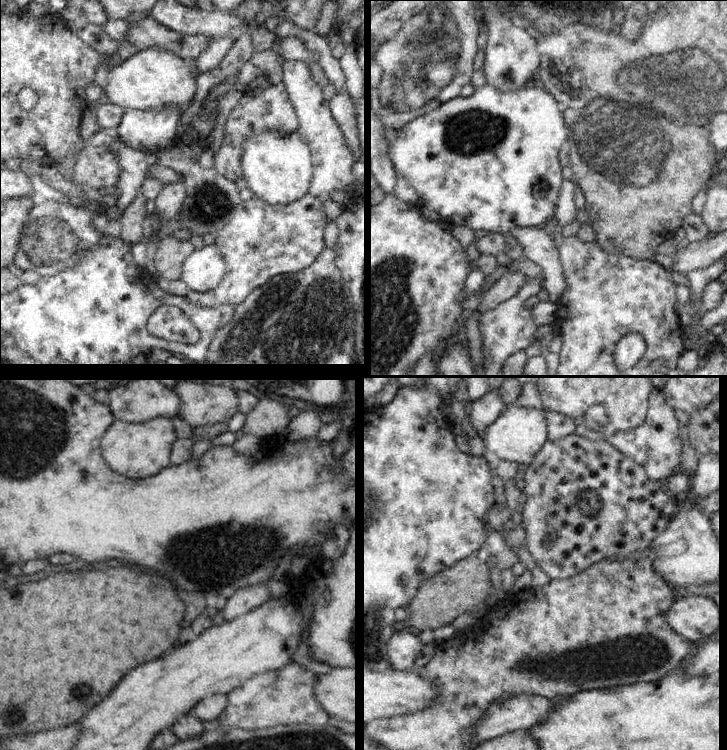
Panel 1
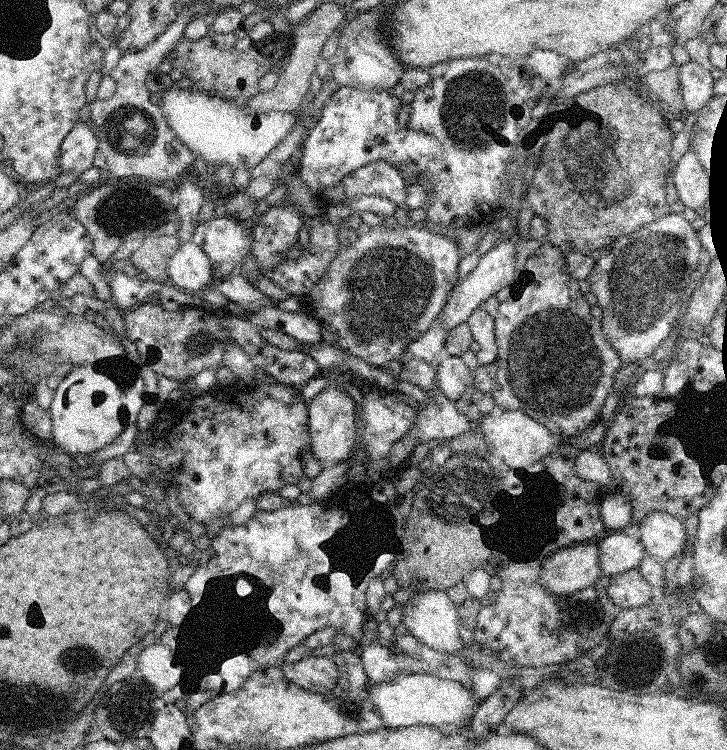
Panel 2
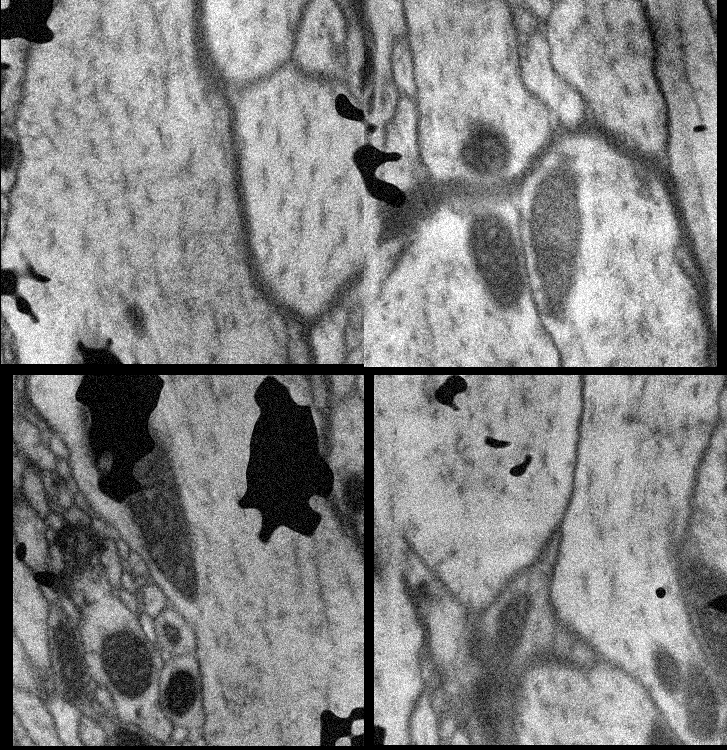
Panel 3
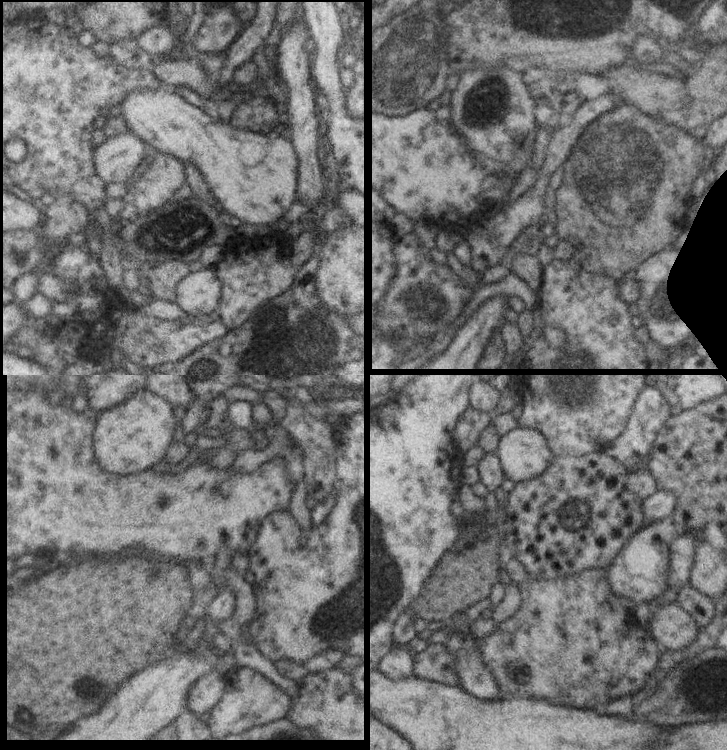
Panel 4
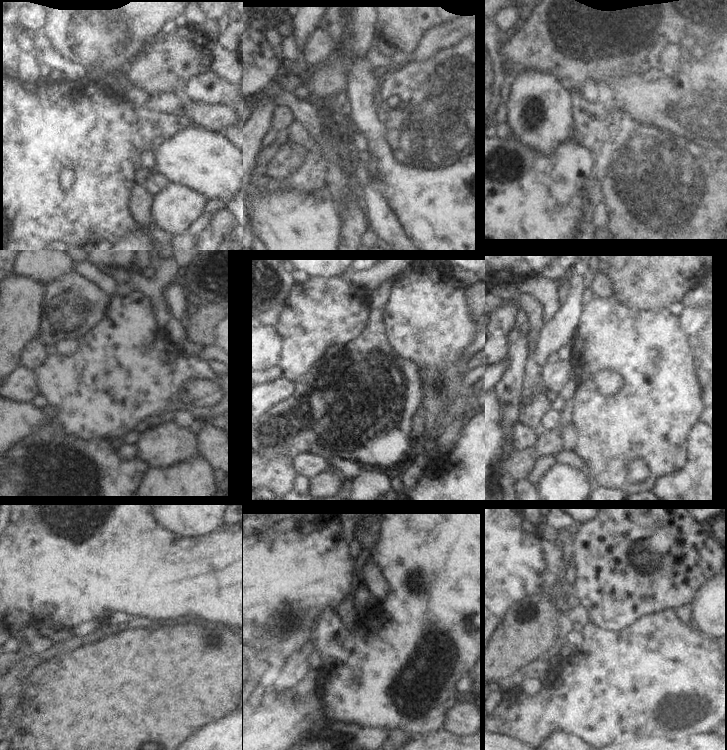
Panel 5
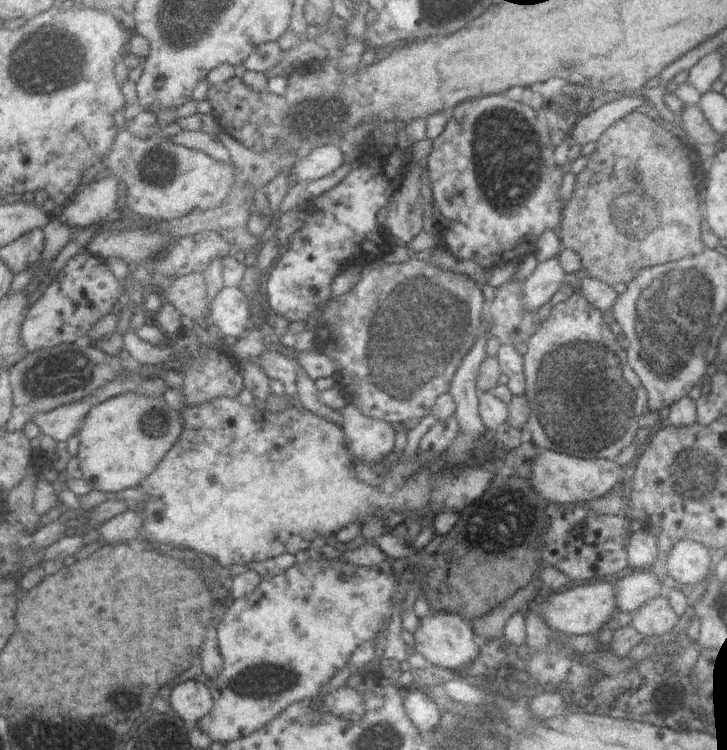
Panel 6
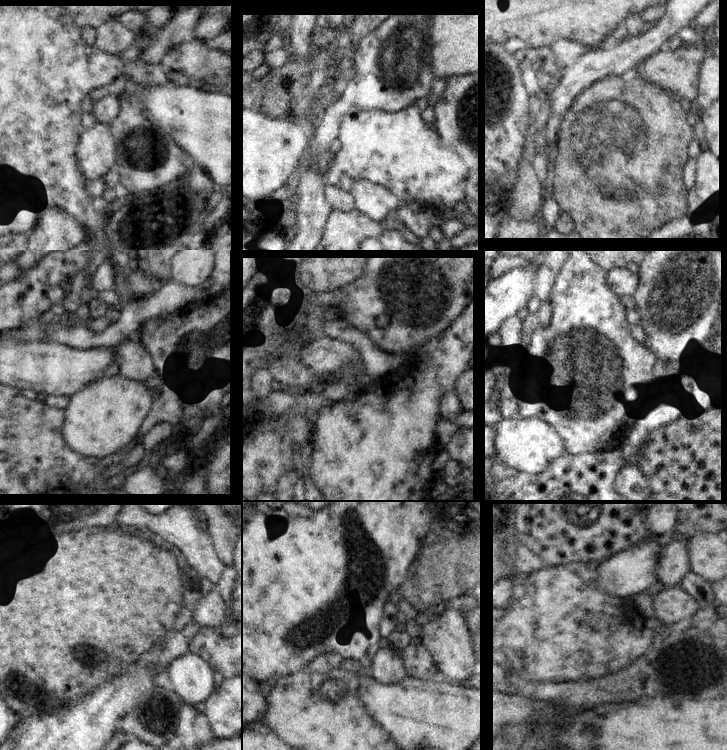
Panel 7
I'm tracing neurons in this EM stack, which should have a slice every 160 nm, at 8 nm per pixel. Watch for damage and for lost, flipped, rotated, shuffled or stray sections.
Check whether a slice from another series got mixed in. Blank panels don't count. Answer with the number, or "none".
3

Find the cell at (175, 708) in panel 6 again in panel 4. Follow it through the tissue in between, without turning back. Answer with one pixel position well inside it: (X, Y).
(205, 694)

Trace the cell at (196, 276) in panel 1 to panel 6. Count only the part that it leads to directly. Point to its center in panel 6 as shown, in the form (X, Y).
(230, 309)

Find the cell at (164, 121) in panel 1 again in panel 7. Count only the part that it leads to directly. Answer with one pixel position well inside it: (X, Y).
(97, 148)

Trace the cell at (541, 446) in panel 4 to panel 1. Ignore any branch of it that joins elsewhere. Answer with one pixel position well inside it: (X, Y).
(517, 436)

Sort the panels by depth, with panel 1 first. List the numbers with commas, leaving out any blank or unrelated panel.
1, 5, 4, 7, 2, 6

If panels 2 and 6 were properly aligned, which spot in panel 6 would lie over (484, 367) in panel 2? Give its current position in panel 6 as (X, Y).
(513, 401)

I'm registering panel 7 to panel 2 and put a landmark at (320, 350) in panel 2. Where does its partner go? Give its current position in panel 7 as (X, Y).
(333, 356)

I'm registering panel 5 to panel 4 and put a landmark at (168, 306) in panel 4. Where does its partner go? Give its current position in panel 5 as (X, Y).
(213, 352)

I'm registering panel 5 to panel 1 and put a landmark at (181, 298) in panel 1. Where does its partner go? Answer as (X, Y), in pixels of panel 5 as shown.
(207, 363)

